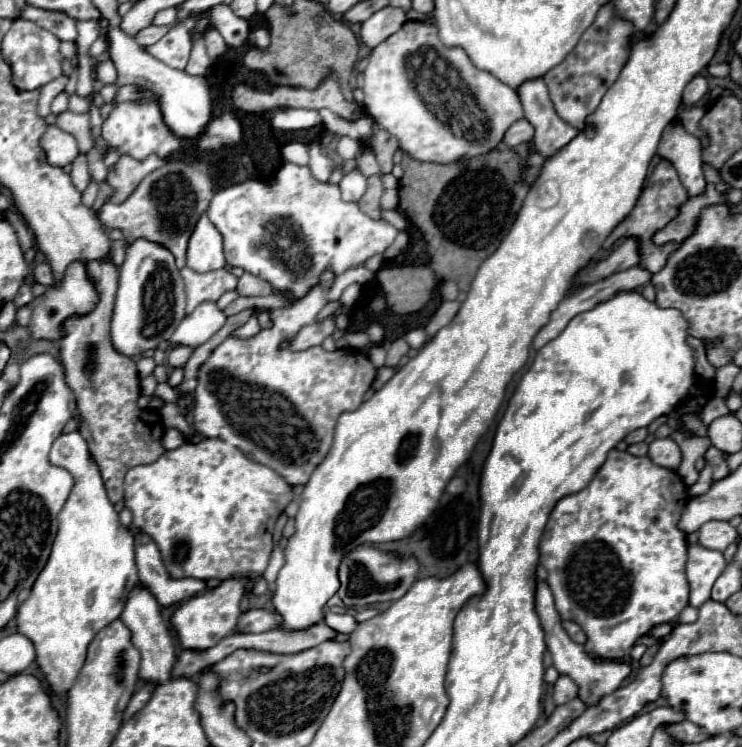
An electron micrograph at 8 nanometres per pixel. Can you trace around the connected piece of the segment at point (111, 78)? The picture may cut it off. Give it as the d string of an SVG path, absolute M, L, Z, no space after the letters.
M110 59L104 61L104 63L100 63L100 65L96 65L96 71L98 71L98 77L100 77L100 81L104 85L116 81L116 69L114 69L114 65L112 65Z

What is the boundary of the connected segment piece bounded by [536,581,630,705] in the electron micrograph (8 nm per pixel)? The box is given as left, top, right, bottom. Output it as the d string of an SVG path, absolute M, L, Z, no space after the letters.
M538 581L538 587L536 587L536 611L538 611L538 617L542 619L542 627L546 631L546 647L552 653L554 667L558 669L560 675L568 675L578 683L578 687L580 687L578 697L586 705L594 705L600 697L616 691L624 683L624 679L630 675L630 665L628 663L624 663L624 661L596 661L578 643L574 643L566 635L566 631L562 629L562 619L560 619L558 611L554 609L552 591L542 581Z

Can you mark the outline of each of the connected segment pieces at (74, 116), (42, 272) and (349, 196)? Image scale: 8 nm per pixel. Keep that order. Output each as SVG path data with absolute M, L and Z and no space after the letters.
M64 111L64 113L60 115L58 125L60 125L64 131L68 131L68 133L72 133L72 135L76 137L78 149L80 149L82 153L88 153L88 151L94 147L94 141L92 141L92 137L90 137L90 127L88 127L88 125L90 125L90 111L88 111L88 113Z
M42 263L42 265L34 267L34 279L36 279L36 283L40 283L44 287L52 287L54 285L54 277L52 277L52 271L50 271L48 263Z
M354 169L344 175L344 179L340 181L340 189L344 201L360 201L362 193L366 191L366 177L358 169Z

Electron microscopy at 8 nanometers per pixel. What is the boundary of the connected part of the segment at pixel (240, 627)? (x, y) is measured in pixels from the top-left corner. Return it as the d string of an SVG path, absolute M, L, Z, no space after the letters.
M250 609L242 613L238 619L236 631L242 633L264 633L270 629L278 629L282 625L282 617L276 611L266 611L266 609Z

